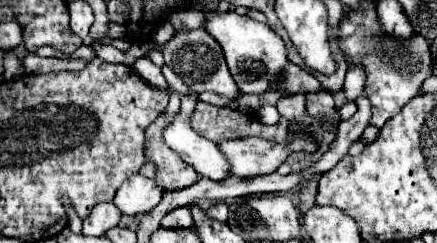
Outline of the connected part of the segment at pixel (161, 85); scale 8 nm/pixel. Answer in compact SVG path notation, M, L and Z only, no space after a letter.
M148 57L138 59L138 61L134 63L134 69L136 69L150 85L154 85L154 87L158 87L158 89L168 89L168 83L166 83L160 67L156 67Z

